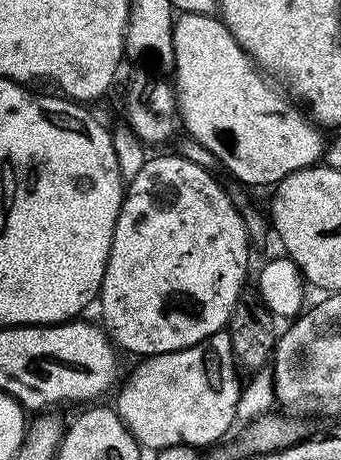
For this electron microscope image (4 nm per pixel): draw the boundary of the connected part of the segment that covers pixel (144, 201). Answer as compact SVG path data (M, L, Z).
M160 154L157 158L156 155L149 157L148 162L142 164L142 172L138 172L138 176L134 176L134 180L127 183L124 203L120 206L118 220L114 224L114 240L110 244L110 256L98 295L101 318L99 321L103 329L121 351L129 350L130 353L136 354L135 356L178 352L182 348L190 348L210 336L221 333L227 327L230 316L234 312L234 304L245 293L244 281L248 278L248 246L250 247L250 239L248 230L244 226L241 207L232 201L231 193L227 189L224 191L212 179L212 174L206 167L199 166L198 163L191 162L180 154Z

